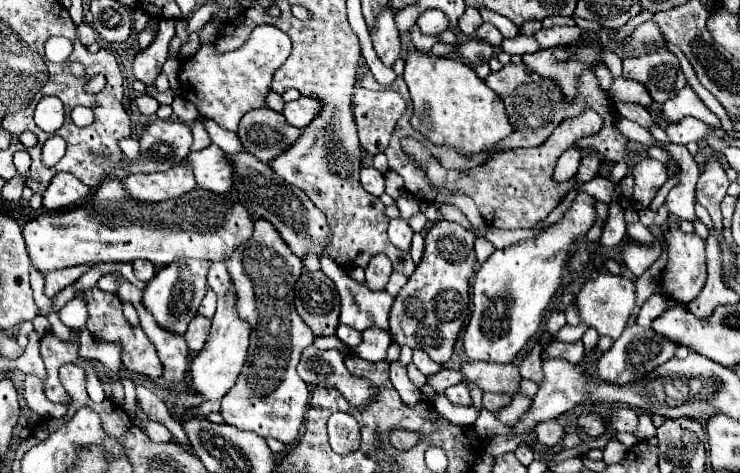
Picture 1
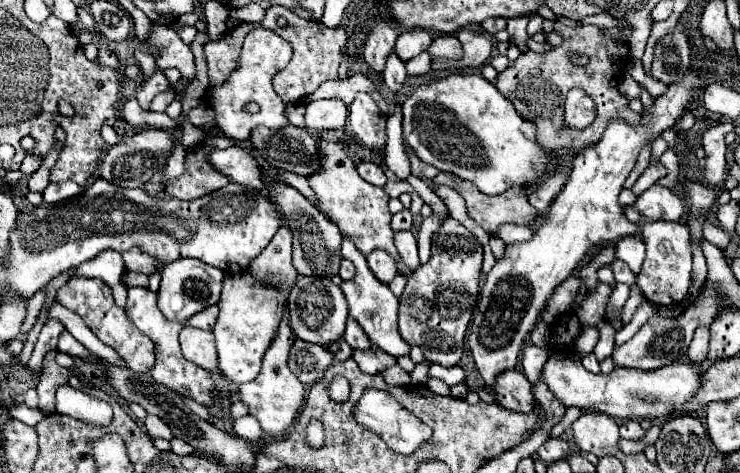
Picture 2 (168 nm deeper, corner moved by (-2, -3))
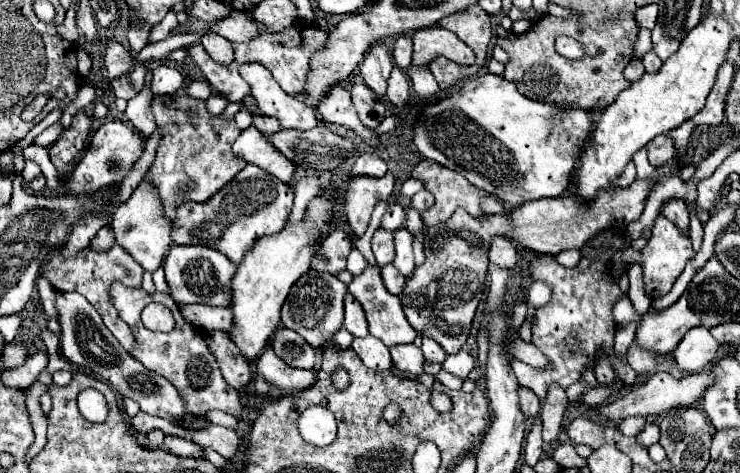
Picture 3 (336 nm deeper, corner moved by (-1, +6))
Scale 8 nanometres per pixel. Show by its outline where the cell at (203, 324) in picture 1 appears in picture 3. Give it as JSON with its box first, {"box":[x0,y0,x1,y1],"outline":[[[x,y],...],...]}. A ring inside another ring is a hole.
{"box":[206,331,252,389],"outline":[[[210,331],[206,333],[206,343],[212,355],[216,357],[216,363],[224,375],[224,379],[234,389],[244,389],[252,379],[252,363],[248,363],[240,351],[236,351],[236,345],[228,339],[224,331]]]}

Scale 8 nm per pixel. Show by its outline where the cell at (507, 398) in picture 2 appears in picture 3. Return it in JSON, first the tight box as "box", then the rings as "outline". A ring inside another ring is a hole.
{"box":[518,387,540,417],"outline":[[[518,387],[518,395],[520,395],[520,409],[526,417],[534,417],[540,411],[540,399],[534,395],[534,391],[526,389],[526,387]]]}

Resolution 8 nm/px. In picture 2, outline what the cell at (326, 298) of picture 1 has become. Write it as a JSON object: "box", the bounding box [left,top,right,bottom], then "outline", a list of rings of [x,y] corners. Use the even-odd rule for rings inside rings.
{"box":[287,276,349,344],"outline":[[[301,276],[297,284],[289,292],[287,300],[287,314],[289,314],[289,326],[293,334],[305,342],[313,344],[325,344],[339,340],[345,332],[345,322],[349,316],[347,300],[339,286],[331,282],[331,278],[315,278],[315,276]]]}

